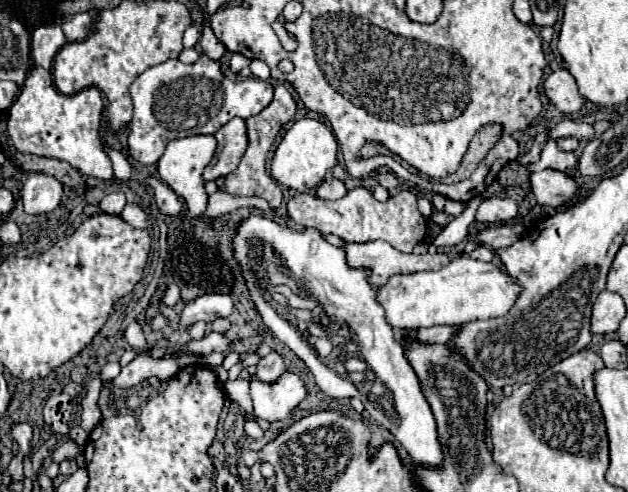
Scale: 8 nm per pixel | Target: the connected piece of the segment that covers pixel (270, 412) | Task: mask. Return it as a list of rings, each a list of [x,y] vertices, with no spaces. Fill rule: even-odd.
[[[283,372],[275,382],[263,382],[253,374],[249,376],[249,396],[253,400],[253,414],[257,418],[263,418],[267,422],[277,422],[285,420],[299,406],[299,402],[307,396],[307,388],[303,378],[295,372]]]

